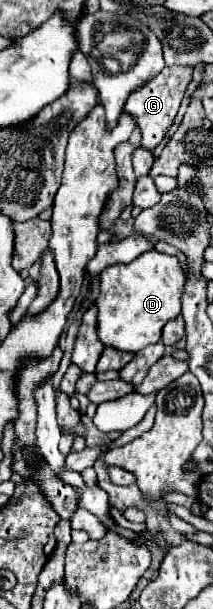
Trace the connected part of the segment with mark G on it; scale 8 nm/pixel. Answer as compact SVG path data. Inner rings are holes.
M173 65L173 67L165 67L157 77L149 79L145 85L141 85L139 89L135 89L129 97L127 97L127 103L125 103L125 111L131 113L137 123L139 123L139 129L143 133L143 141L141 141L141 147L145 149L155 149L167 129L171 127L179 107L181 107L181 101L183 101L183 95L189 87L193 79L193 67L191 65Z

